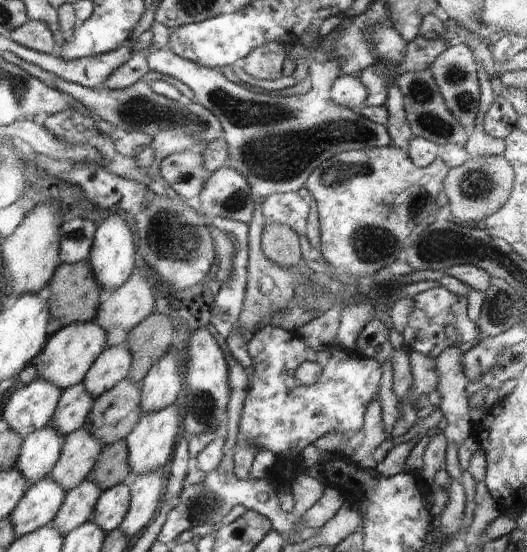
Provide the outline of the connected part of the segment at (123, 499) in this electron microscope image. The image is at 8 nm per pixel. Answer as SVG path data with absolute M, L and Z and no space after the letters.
M129 482L117 484L103 491L95 504L90 522L99 526L107 534L119 528L127 516L131 505Z

